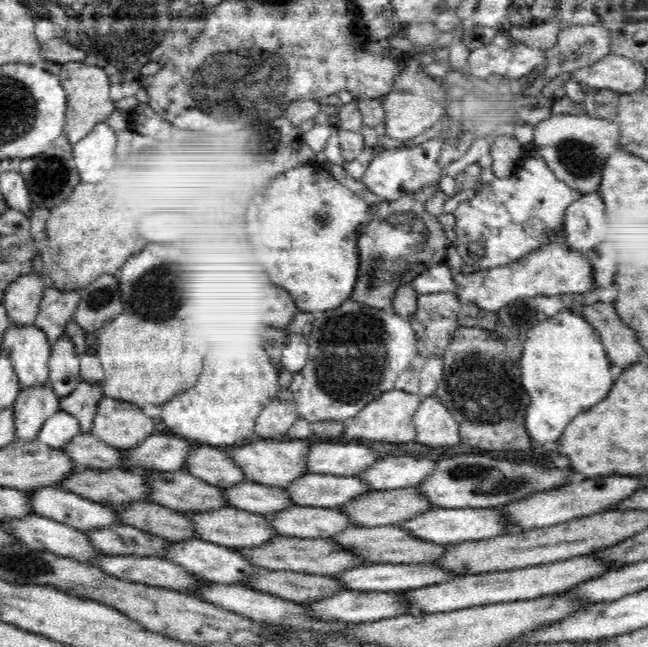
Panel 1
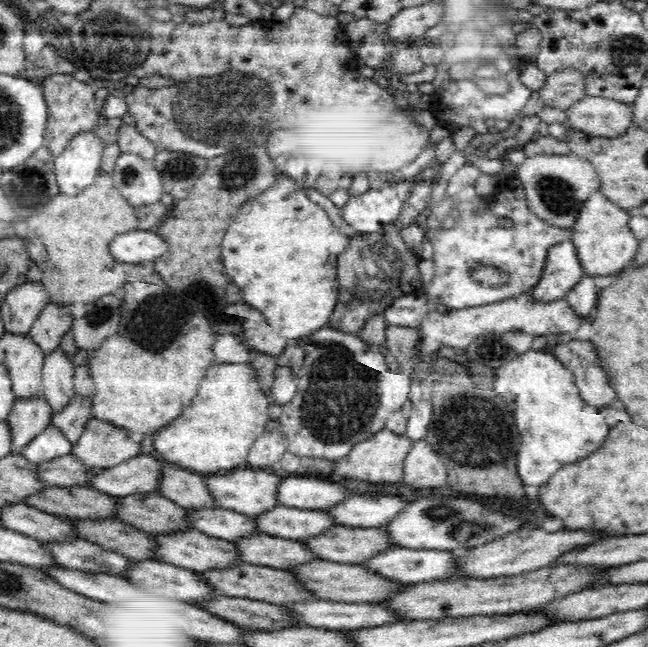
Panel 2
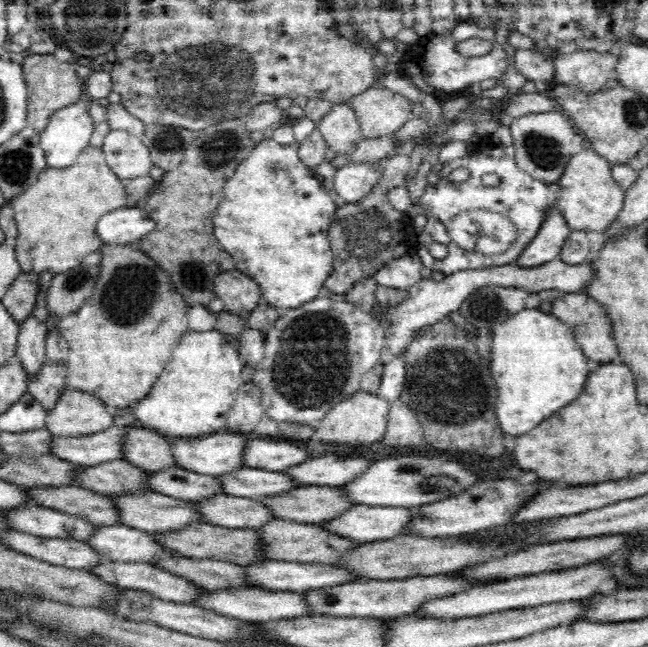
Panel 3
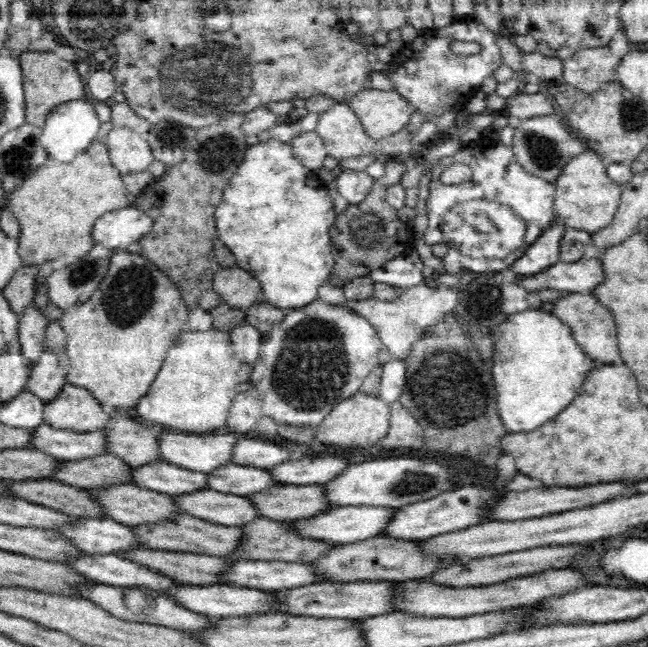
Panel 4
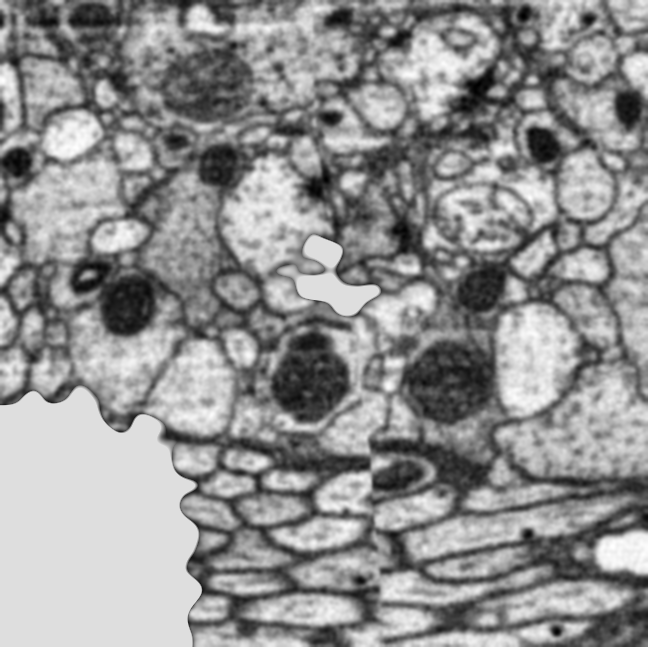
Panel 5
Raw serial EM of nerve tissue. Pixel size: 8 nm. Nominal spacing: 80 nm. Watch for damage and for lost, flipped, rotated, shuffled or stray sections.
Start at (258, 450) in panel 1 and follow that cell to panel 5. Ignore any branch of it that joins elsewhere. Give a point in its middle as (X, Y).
(191, 459)

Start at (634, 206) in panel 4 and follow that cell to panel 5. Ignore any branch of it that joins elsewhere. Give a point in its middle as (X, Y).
(634, 186)

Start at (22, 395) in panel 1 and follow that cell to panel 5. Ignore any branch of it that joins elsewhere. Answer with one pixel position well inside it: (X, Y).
(10, 375)

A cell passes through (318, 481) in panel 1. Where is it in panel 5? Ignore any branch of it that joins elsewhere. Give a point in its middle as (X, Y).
(224, 485)

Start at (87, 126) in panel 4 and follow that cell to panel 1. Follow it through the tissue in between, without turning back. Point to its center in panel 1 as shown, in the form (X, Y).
(95, 157)

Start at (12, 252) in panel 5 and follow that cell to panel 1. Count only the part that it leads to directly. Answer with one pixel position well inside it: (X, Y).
(23, 298)

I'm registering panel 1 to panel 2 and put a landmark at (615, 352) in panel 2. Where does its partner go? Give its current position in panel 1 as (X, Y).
(643, 309)

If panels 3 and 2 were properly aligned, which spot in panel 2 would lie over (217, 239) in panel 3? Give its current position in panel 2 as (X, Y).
(227, 265)

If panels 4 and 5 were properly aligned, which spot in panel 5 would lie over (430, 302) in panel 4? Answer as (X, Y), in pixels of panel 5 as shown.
(429, 293)

